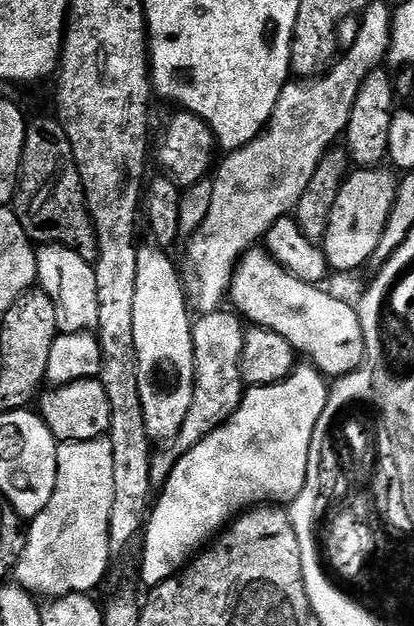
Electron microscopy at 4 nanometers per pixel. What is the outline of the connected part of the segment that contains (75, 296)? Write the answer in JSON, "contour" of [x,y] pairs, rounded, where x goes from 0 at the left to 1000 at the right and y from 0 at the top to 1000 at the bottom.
{"contour":[[[106,390],[87,399],[87,442],[94,462],[109,463],[135,487],[135,526],[147,534],[208,534],[237,518],[237,447],[225,420],[198,415],[188,403],[157,393]]]}

